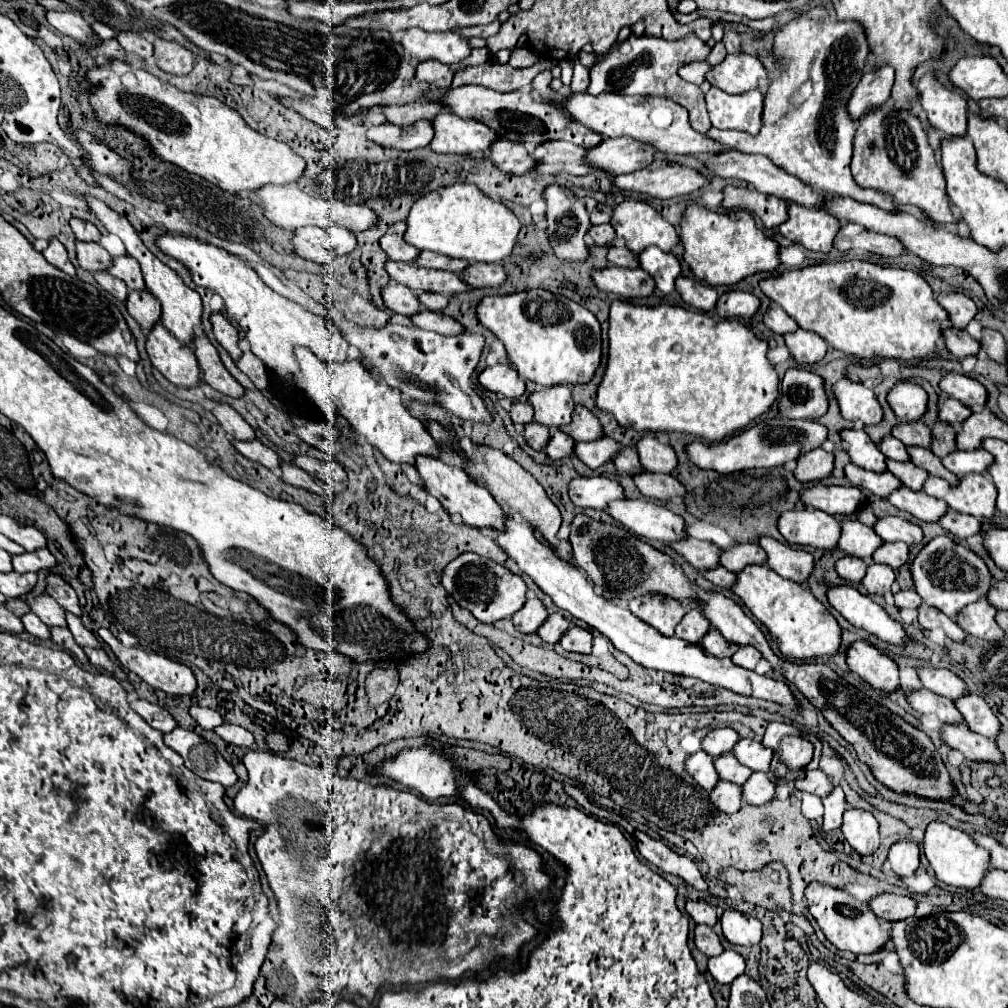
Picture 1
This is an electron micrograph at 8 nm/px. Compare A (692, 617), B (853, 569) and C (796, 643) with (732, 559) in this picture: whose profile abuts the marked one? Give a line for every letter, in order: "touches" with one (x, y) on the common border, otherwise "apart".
A: apart
B: apart
C: touches (750, 564)

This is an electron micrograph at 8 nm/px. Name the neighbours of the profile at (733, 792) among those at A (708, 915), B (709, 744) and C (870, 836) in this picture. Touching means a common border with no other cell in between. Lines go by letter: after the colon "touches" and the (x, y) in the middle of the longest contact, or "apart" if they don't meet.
A: apart
B: apart
C: apart

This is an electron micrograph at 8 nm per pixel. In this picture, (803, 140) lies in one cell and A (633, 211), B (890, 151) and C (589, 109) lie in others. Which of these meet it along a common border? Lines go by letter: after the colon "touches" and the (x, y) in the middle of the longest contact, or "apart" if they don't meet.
A: apart
B: touches (861, 185)
C: touches (716, 141)

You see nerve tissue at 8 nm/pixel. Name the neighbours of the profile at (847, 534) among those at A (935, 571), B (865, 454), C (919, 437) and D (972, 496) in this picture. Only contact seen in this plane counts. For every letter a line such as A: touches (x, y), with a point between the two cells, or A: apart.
A: apart
B: apart
C: apart
D: apart

